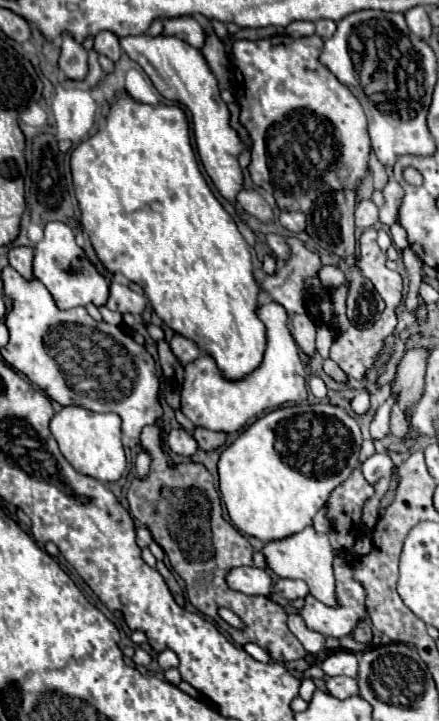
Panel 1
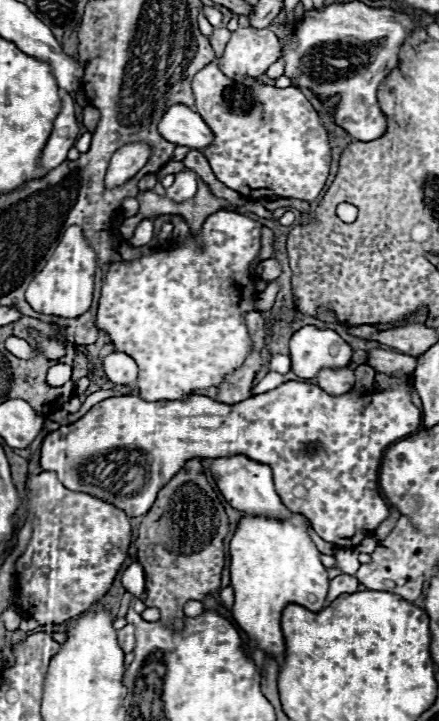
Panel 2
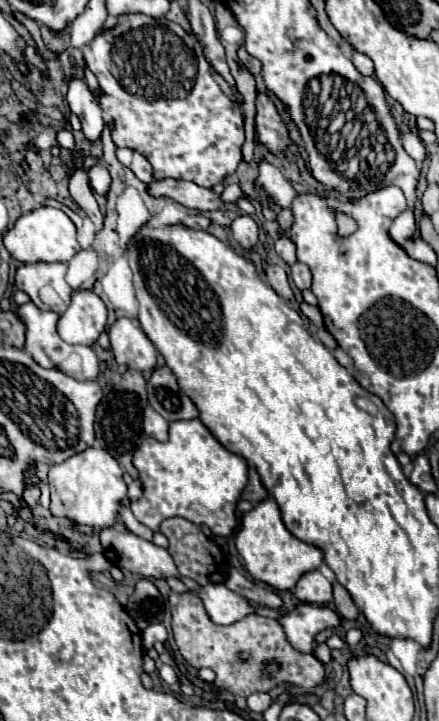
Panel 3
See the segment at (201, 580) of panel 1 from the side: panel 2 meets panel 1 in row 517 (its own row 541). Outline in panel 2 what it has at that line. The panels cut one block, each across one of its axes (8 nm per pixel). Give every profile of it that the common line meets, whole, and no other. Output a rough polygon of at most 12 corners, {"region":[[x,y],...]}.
{"region":[[200,458],[138,526],[144,604],[182,606],[220,590],[228,516]]}

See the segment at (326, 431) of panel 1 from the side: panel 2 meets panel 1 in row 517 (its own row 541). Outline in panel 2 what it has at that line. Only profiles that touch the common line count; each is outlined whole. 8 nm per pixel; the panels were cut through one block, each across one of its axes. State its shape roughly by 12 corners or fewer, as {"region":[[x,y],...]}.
{"region":[[244,514],[230,540],[232,616],[284,658],[286,604],[324,608],[310,520]]}

